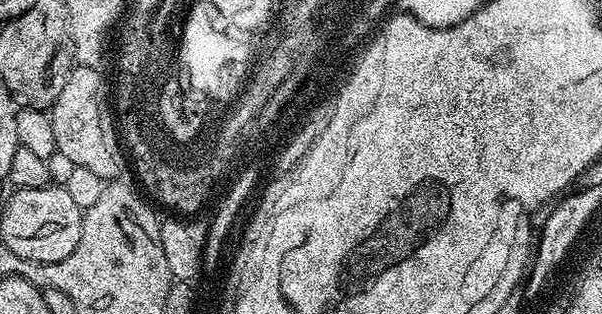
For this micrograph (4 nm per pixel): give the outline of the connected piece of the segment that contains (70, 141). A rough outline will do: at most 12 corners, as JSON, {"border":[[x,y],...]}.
{"border":[[94,65],[50,107],[57,151],[118,181],[129,161]]}

